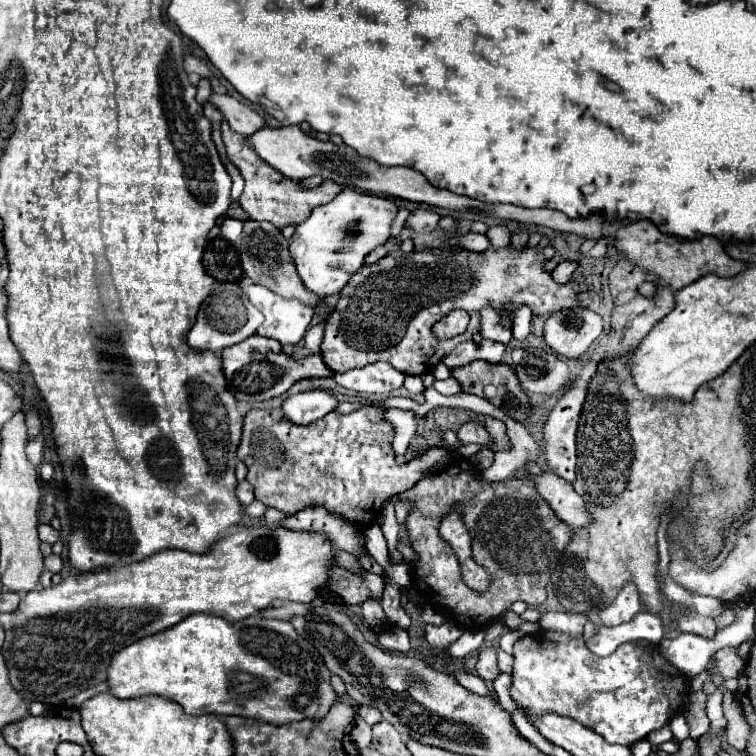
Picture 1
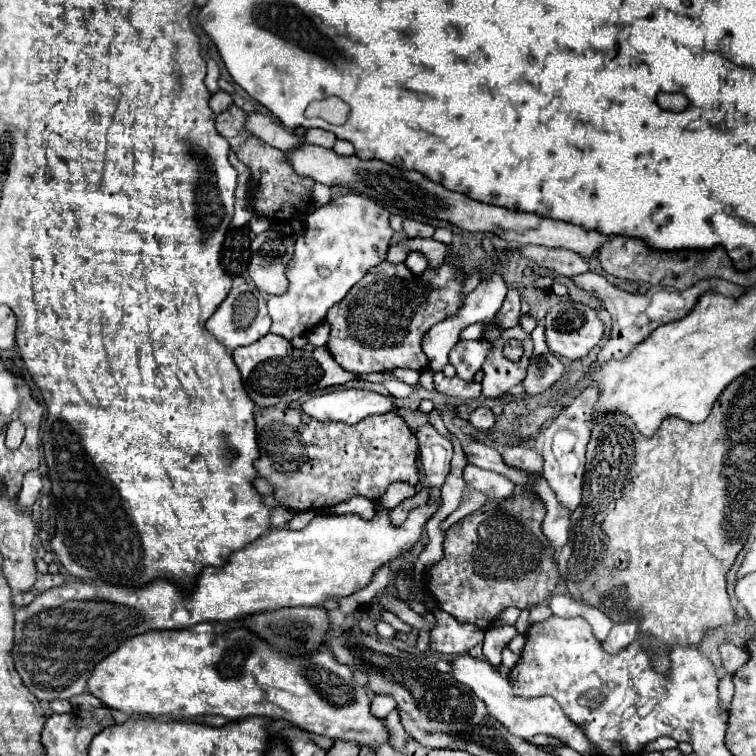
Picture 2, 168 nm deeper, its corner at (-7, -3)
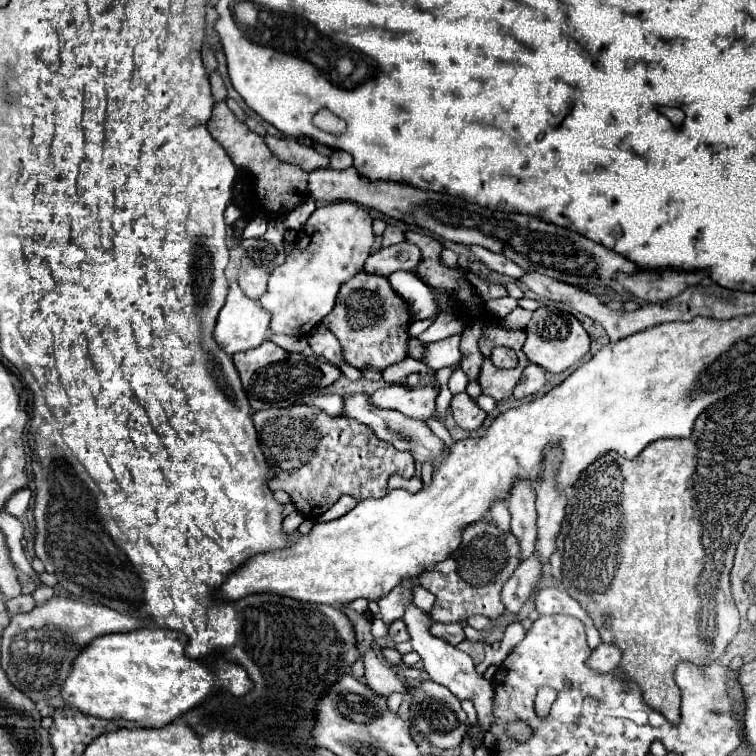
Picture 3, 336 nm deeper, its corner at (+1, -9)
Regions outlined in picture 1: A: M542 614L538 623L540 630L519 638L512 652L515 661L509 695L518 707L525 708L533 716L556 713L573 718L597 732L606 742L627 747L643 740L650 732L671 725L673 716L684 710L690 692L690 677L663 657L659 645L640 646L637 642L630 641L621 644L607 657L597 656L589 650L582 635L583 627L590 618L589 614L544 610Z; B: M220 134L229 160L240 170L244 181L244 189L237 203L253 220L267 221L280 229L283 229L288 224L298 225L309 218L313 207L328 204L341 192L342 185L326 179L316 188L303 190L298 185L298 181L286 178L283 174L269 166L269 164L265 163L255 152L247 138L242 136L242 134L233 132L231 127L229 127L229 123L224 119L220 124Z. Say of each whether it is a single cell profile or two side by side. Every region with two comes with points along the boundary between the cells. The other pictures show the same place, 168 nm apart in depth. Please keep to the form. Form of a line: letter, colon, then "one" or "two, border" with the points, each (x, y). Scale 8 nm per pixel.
A: two, border (540, 629), (564, 632), (569, 636), (581, 635)
B: one

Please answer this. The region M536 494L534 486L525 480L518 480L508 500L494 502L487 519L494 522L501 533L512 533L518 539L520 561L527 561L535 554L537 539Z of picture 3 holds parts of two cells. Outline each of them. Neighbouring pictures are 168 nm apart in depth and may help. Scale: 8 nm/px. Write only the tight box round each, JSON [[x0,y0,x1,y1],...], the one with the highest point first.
[[507,480,537,561],[487,500,511,533]]

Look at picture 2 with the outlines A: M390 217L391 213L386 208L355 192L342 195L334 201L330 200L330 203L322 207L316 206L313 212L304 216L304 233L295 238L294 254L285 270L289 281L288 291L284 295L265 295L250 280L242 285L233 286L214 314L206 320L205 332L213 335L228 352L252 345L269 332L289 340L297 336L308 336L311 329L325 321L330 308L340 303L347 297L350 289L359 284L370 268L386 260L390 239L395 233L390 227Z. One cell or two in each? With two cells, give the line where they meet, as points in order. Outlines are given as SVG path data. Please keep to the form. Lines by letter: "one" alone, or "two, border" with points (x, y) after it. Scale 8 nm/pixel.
A: two, border (266, 295), (264, 297), (267, 313), (271, 321), (270, 331)

